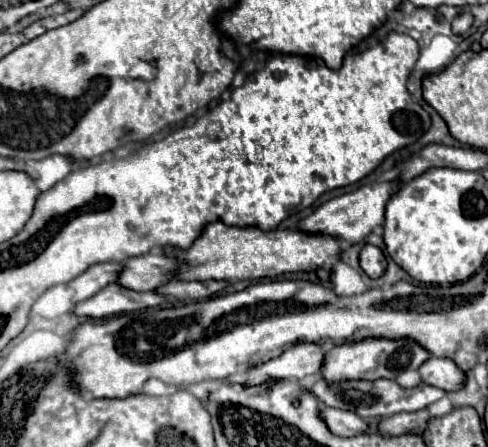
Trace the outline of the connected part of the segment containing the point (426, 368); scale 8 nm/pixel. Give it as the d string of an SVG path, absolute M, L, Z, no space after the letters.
M428 357L420 365L420 377L422 383L444 389L444 391L456 391L464 385L464 373L450 363L450 359L438 359L438 357Z

